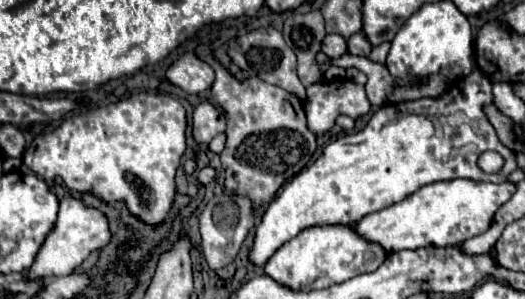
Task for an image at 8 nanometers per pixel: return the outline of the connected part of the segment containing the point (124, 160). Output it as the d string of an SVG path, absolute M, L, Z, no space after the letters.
M136 92L131 94L127 98L123 98L116 103L111 103L106 106L96 107L93 110L87 110L80 113L74 113L67 116L67 119L61 123L61 127L53 133L43 133L37 135L32 143L26 148L23 154L23 163L35 171L39 177L43 177L45 181L53 181L55 175L59 175L63 179L63 183L69 187L69 189L75 189L79 193L93 193L97 199L105 201L105 203L115 203L115 201L121 201L127 205L127 211L137 217L139 221L147 223L147 225L161 225L167 217L169 217L169 211L173 207L173 199L175 199L175 173L179 169L179 163L181 163L181 157L185 153L185 145L187 145L187 111L185 107L181 105L176 97L172 97L167 93L160 92Z

